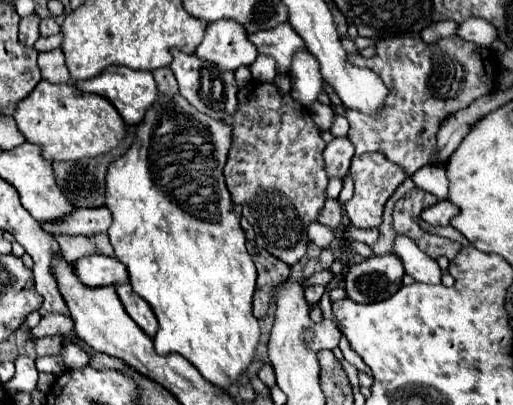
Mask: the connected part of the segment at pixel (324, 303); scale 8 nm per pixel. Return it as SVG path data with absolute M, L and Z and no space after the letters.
M327 291L323 294L322 298L320 299L318 305L323 312L323 316L333 322L333 324L337 325L337 320L335 316L333 316L332 311L332 302L330 300L330 291Z

